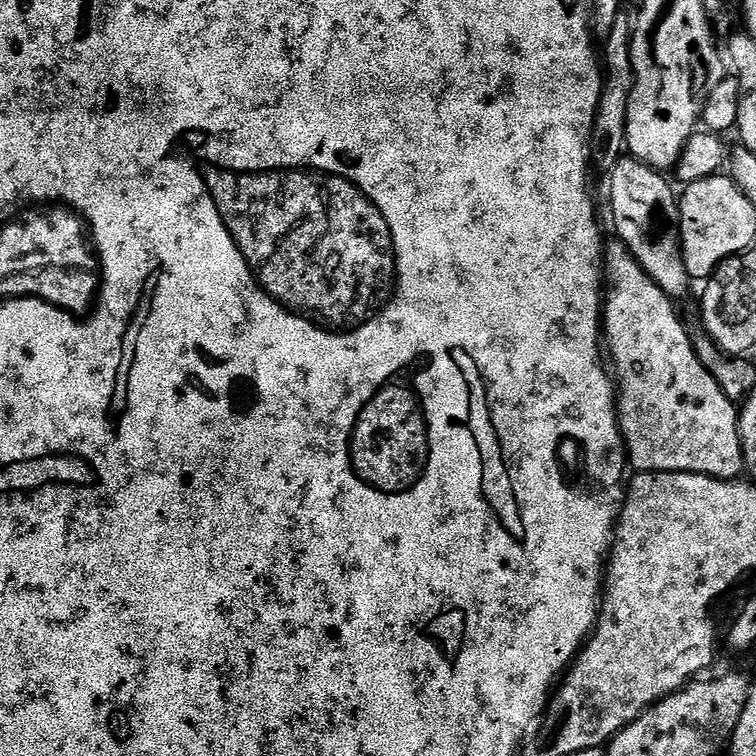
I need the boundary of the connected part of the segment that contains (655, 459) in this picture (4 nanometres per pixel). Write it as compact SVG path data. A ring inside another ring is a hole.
M617 238L609 239L604 249L604 278L606 295L602 300L602 336L618 381L618 419L627 463L631 467L633 464L636 472L697 472L716 480L743 477L746 469L740 445L737 405L722 394L722 386L718 386L714 374L702 366L693 337L688 337L676 313L674 300L659 288L654 278Z

